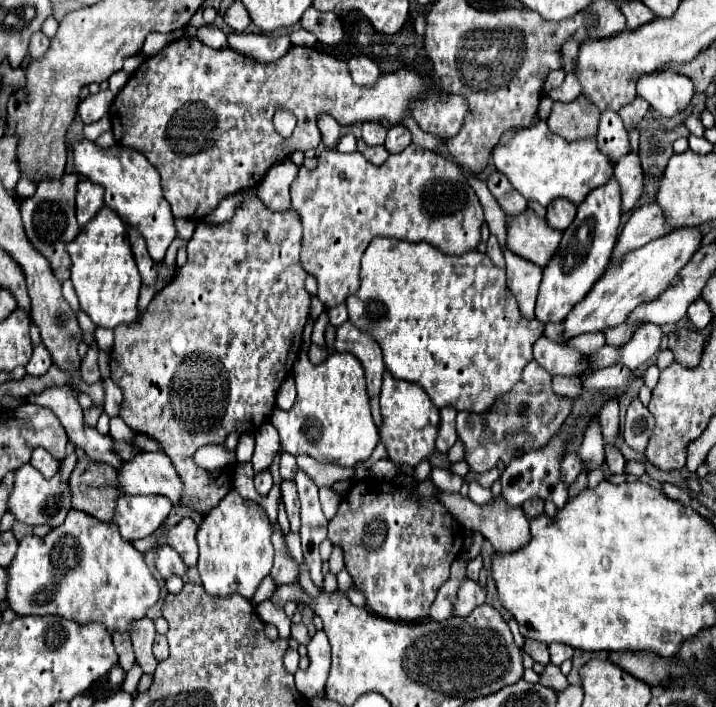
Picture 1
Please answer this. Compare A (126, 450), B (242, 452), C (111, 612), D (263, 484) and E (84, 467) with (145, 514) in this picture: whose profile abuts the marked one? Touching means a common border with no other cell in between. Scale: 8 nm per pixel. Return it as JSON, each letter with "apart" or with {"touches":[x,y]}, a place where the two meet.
{"A":"apart","B":"apart","C":{"touches":[119,532]},"D":"apart","E":{"touches":[114,508]}}

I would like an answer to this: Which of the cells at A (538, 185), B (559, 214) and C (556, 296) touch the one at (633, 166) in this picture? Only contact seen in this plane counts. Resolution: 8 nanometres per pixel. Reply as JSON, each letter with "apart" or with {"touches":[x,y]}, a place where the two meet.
{"A":{"touches":[613,169]},"B":"apart","C":{"touches":[619,193]}}

